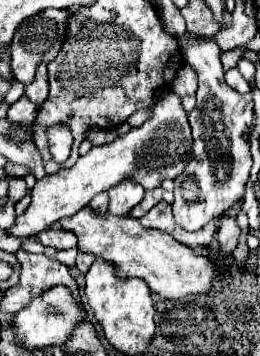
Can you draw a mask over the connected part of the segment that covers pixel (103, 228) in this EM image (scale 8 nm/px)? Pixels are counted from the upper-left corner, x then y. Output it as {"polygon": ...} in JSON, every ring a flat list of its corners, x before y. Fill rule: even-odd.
{"polygon":[[84,207,76,215,60,219,60,225,78,237,80,251,112,261,116,265,118,277,142,277,150,291,162,297,180,299,190,293,208,293,212,289,220,289,216,267,208,261,208,257,194,253,190,247,178,243,164,231,142,227,142,223,130,215,100,215,94,213,92,207]]}

